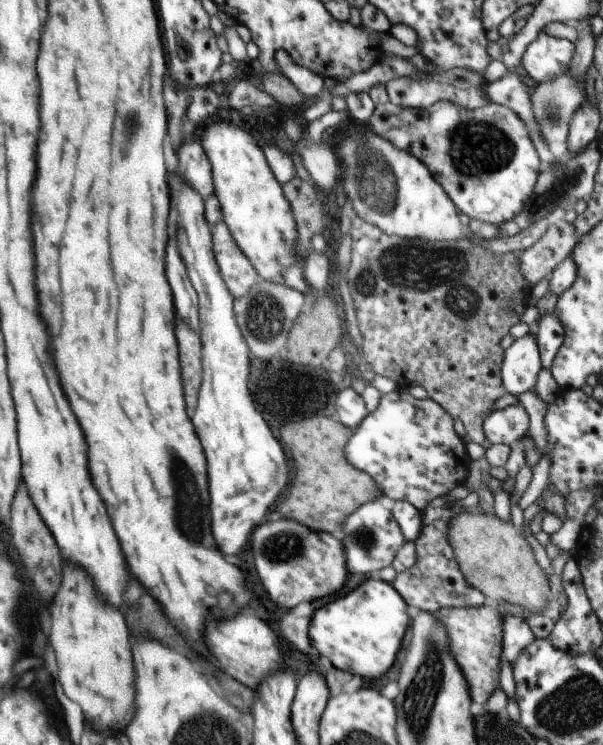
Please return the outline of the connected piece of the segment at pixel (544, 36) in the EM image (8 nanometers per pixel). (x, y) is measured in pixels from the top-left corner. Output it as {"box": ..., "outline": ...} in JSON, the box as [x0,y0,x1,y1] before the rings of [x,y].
{"box":[521,29,574,82],"outline":[[[545,29],[528,44],[521,58],[521,65],[530,78],[544,82],[569,70],[574,53],[573,42],[548,36],[548,29]]]}

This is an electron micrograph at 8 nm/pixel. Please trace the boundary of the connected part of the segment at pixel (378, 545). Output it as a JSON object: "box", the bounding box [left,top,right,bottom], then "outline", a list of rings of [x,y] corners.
{"box":[339,499,406,574],"outline":[[[378,499],[366,502],[356,512],[352,512],[344,520],[339,536],[346,550],[347,568],[352,574],[370,574],[391,566],[392,560],[406,541],[392,511],[384,508]]]}

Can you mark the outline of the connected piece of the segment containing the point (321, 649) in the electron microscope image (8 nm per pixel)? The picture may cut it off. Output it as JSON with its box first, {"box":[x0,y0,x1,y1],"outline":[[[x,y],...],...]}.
{"box":[308,578,410,678],"outline":[[[370,578],[346,596],[316,610],[310,620],[308,636],[312,646],[335,668],[362,678],[378,678],[396,660],[410,622],[407,607],[406,601],[390,583]]]}

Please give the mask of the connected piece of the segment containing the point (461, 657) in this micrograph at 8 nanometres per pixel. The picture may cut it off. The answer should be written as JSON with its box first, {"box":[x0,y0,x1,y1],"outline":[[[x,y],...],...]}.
{"box":[434,603,503,705],"outline":[[[487,603],[479,607],[442,608],[434,618],[446,628],[452,656],[468,680],[471,700],[485,705],[490,694],[500,684],[500,657],[503,649],[501,612],[493,603]]]}

